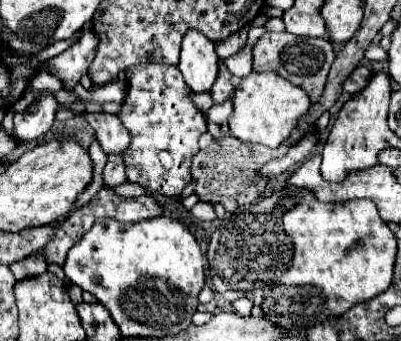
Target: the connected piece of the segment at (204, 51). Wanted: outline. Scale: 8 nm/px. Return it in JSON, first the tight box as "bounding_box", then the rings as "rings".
{"bounding_box":[178,30,218,92],"rings":[[[188,30],[184,34],[178,70],[194,92],[206,92],[212,88],[218,76],[218,56],[214,44],[204,34],[198,34],[198,30]]]}

